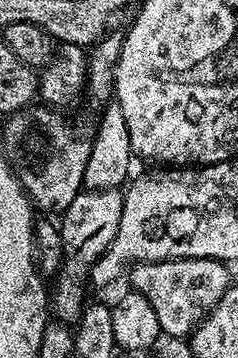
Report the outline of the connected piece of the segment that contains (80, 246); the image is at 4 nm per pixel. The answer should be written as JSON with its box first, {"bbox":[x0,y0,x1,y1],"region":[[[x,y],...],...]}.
{"bbox":[49,188,124,322],"region":[[[117,188],[109,190],[80,190],[77,198],[69,202],[69,206],[61,213],[59,233],[63,243],[63,263],[61,271],[54,277],[53,287],[49,292],[49,304],[60,321],[75,322],[83,313],[83,284],[91,267],[113,242],[117,234],[118,223],[121,222],[124,193]]]}

